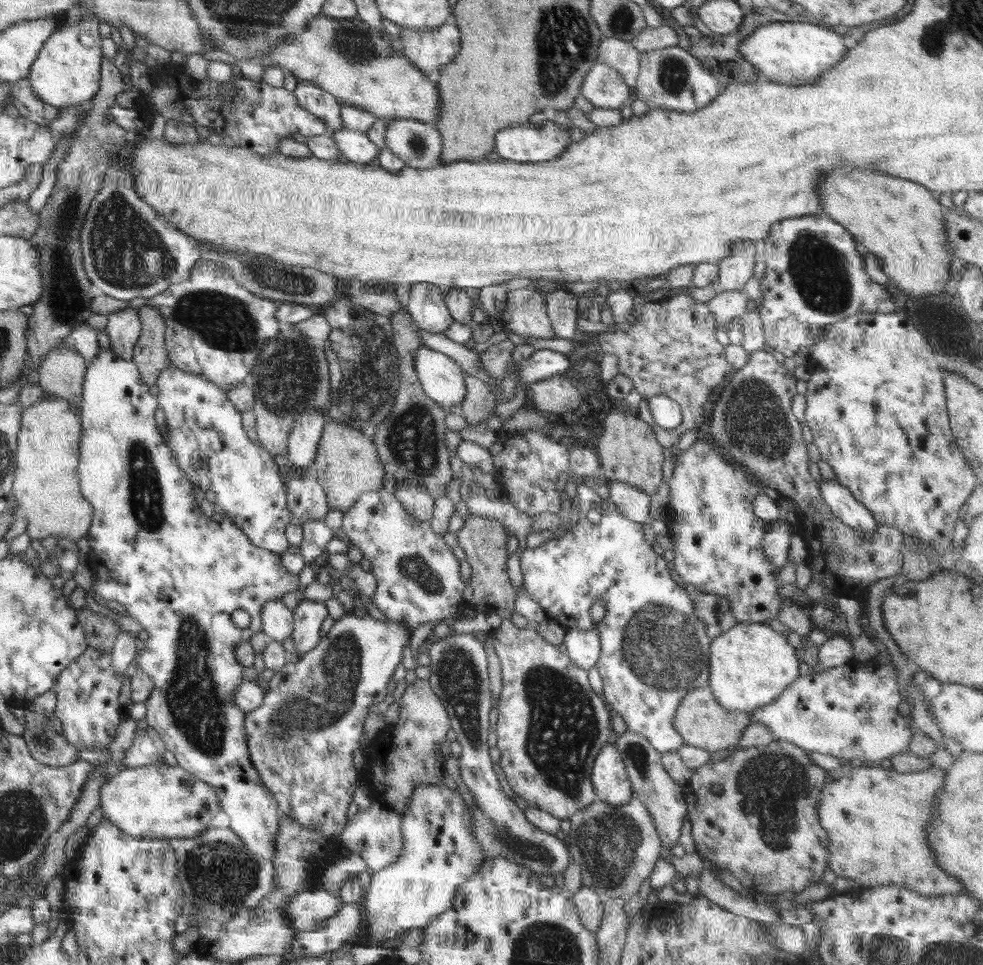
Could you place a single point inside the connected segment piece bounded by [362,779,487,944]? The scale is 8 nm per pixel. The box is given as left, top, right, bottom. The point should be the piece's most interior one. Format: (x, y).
(439, 853)

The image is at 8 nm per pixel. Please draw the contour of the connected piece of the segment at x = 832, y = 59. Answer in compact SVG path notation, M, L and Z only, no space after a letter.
M772 22L759 26L747 36L738 50L744 60L762 72L762 78L788 85L808 85L820 81L824 72L838 64L847 50L844 36L838 36L828 26L808 22Z

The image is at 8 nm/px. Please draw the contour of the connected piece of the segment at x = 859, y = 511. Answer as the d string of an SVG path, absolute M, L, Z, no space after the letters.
M824 479L819 488L822 499L829 506L834 516L837 516L844 524L857 528L863 537L871 539L876 530L877 522L864 505L855 500L851 493L836 479Z

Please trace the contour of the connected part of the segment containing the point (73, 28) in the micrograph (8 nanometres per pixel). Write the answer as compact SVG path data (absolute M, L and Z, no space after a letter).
M82 11L81 14L82 22L76 25L64 24L56 29L55 34L44 43L39 58L32 64L27 76L36 96L57 109L81 105L99 92L102 50L98 26L102 22L90 11Z

